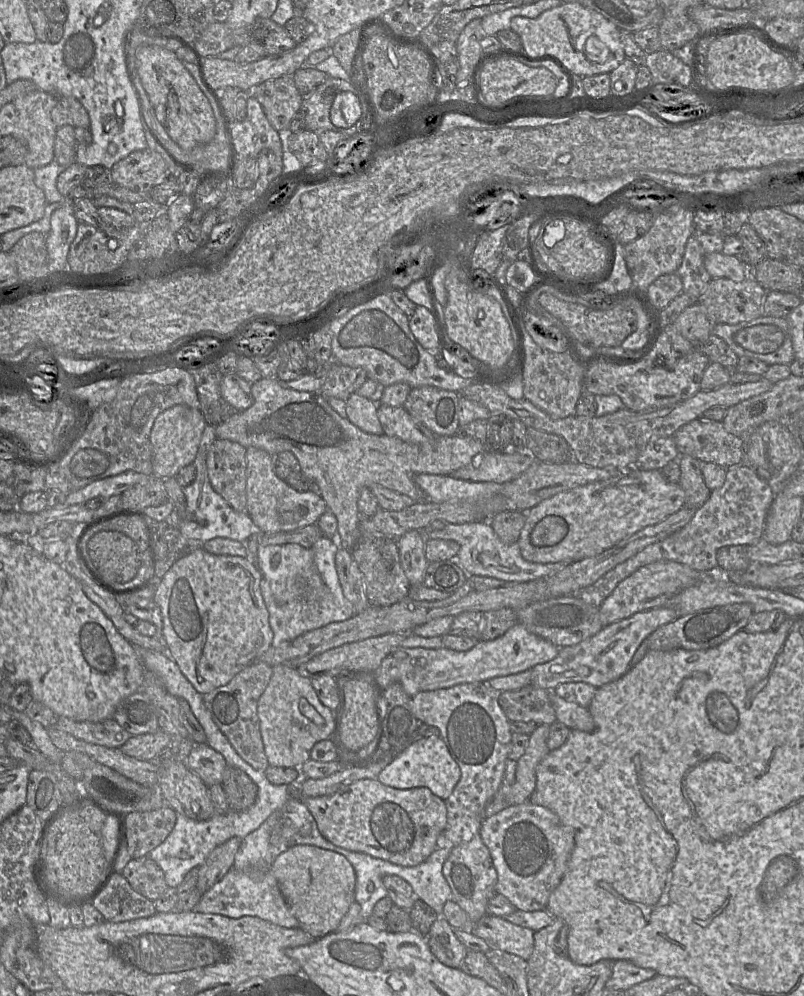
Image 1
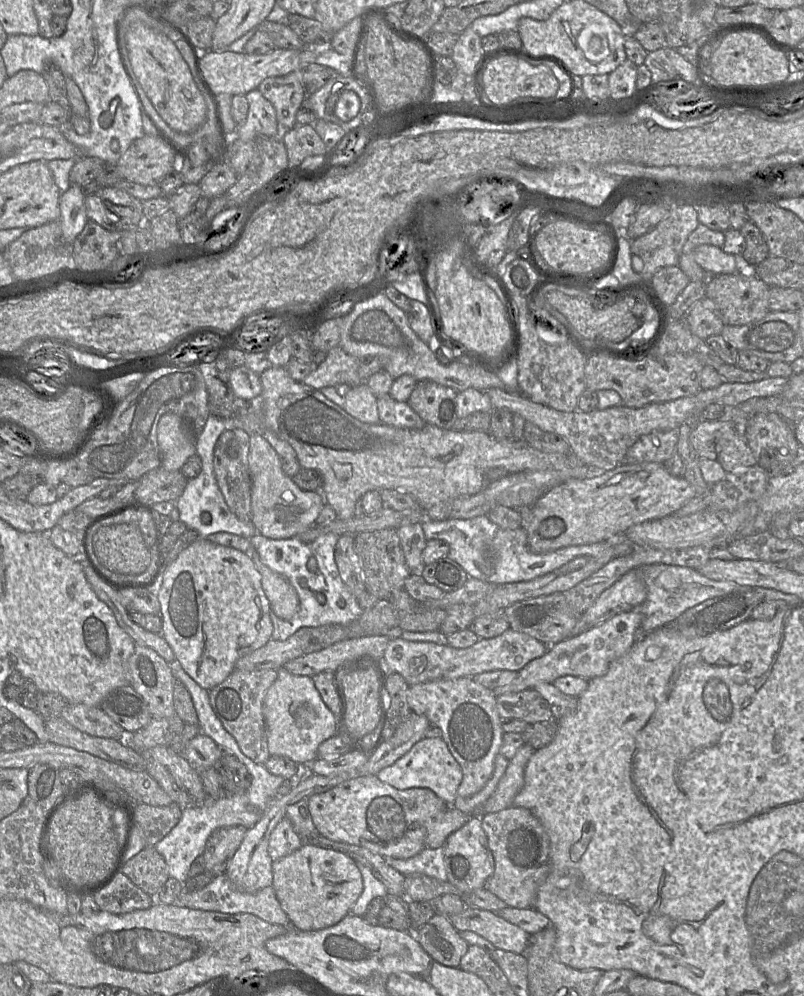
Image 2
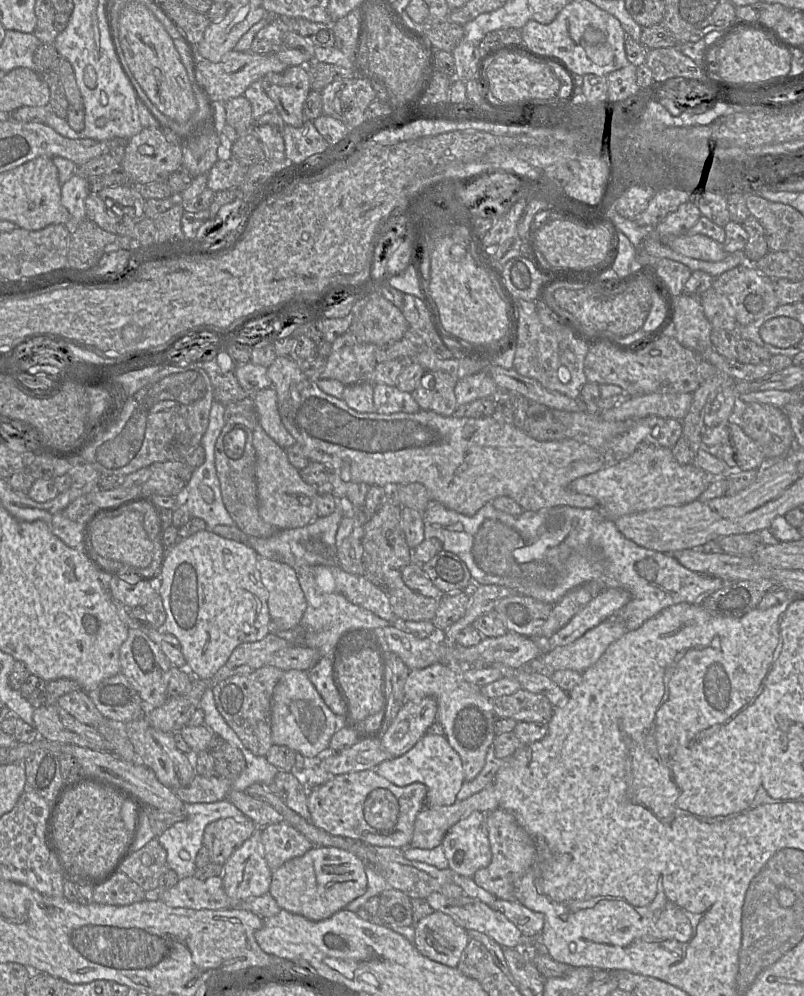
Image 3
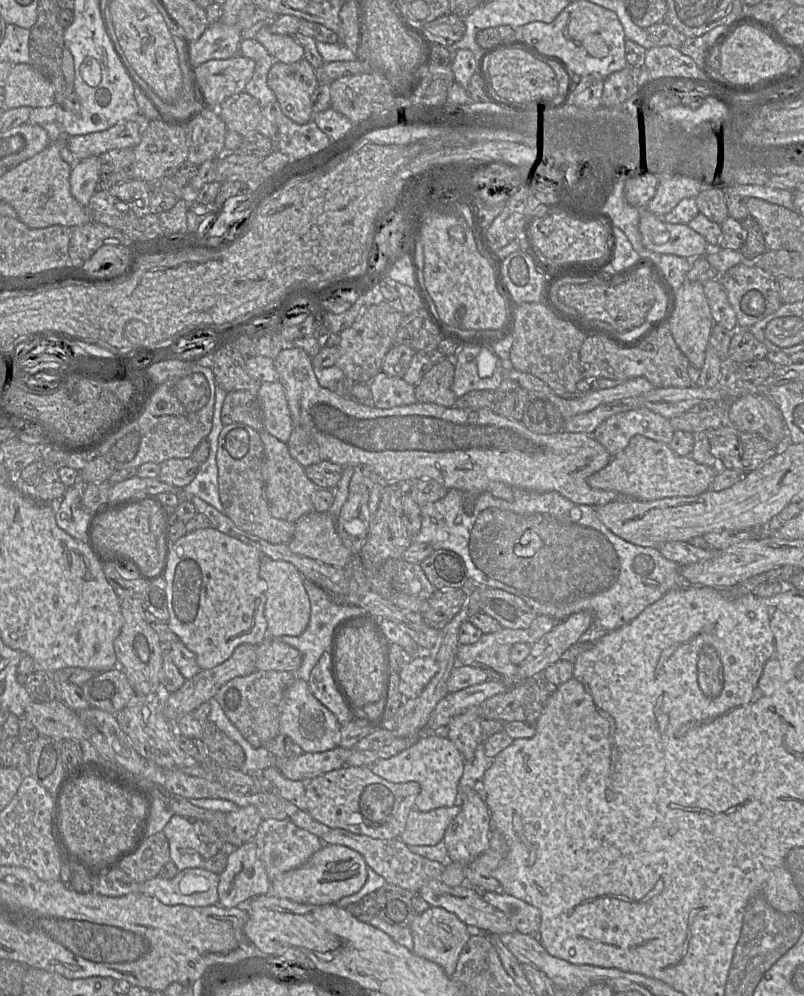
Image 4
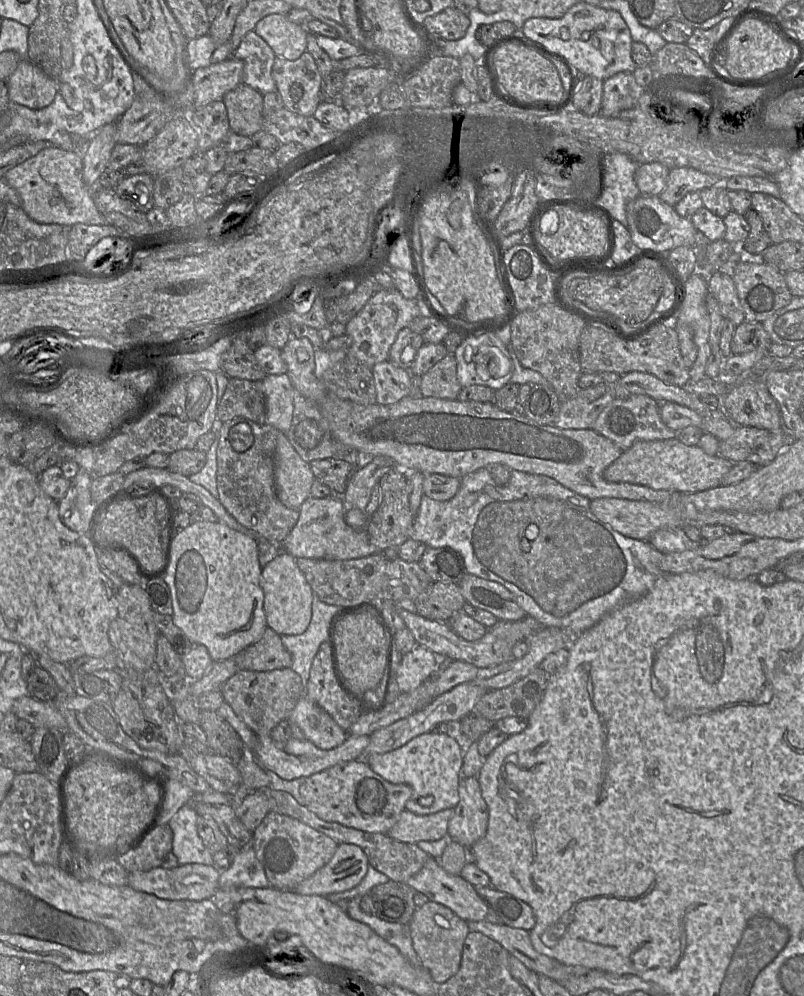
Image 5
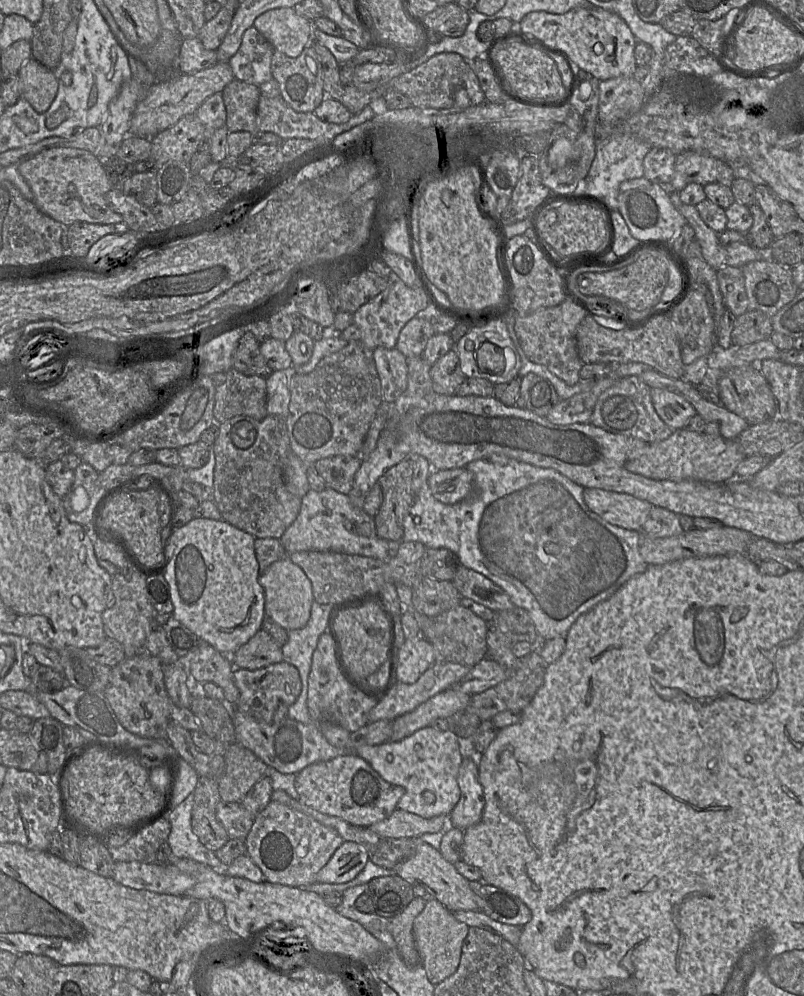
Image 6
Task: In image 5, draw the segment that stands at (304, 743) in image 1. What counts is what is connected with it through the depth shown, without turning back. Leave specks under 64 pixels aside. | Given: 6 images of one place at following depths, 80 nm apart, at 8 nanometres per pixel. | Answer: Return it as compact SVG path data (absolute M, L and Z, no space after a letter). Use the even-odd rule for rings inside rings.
M306 696L298 699L288 719L299 727L304 739L323 750L335 748L348 736L327 712Z

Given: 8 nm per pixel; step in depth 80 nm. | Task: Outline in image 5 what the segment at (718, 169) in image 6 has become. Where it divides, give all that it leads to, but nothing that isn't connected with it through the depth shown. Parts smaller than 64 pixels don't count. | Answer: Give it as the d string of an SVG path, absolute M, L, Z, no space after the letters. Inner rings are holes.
M673 168L669 172L664 190L658 197L674 207L688 193L701 192L705 188L722 183L722 180L714 176L692 168Z

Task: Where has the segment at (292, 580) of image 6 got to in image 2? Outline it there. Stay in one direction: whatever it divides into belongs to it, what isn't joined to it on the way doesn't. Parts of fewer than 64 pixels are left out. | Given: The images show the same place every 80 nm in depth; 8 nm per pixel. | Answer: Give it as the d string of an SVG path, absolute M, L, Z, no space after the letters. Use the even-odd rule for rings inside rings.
M251 546L247 553L262 576L262 587L271 611L283 620L290 620L299 610L299 599L295 589L282 575L262 563L258 552Z

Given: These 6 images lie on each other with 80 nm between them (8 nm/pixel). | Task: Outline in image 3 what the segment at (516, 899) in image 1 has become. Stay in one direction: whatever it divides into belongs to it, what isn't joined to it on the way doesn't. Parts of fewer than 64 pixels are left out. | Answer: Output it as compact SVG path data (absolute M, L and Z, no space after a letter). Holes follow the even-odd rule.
M498 808L486 815L491 862L487 867L478 870L472 879L477 886L488 891L497 899L515 901L517 882L535 861L535 842L511 813Z

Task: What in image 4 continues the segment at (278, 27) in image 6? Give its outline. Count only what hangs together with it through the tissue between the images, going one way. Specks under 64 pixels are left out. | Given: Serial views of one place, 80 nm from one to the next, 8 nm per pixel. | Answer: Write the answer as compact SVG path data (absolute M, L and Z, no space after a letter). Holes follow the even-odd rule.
M269 24L258 31L255 40L268 51L275 62L291 64L304 58L303 47L293 36L273 33Z

